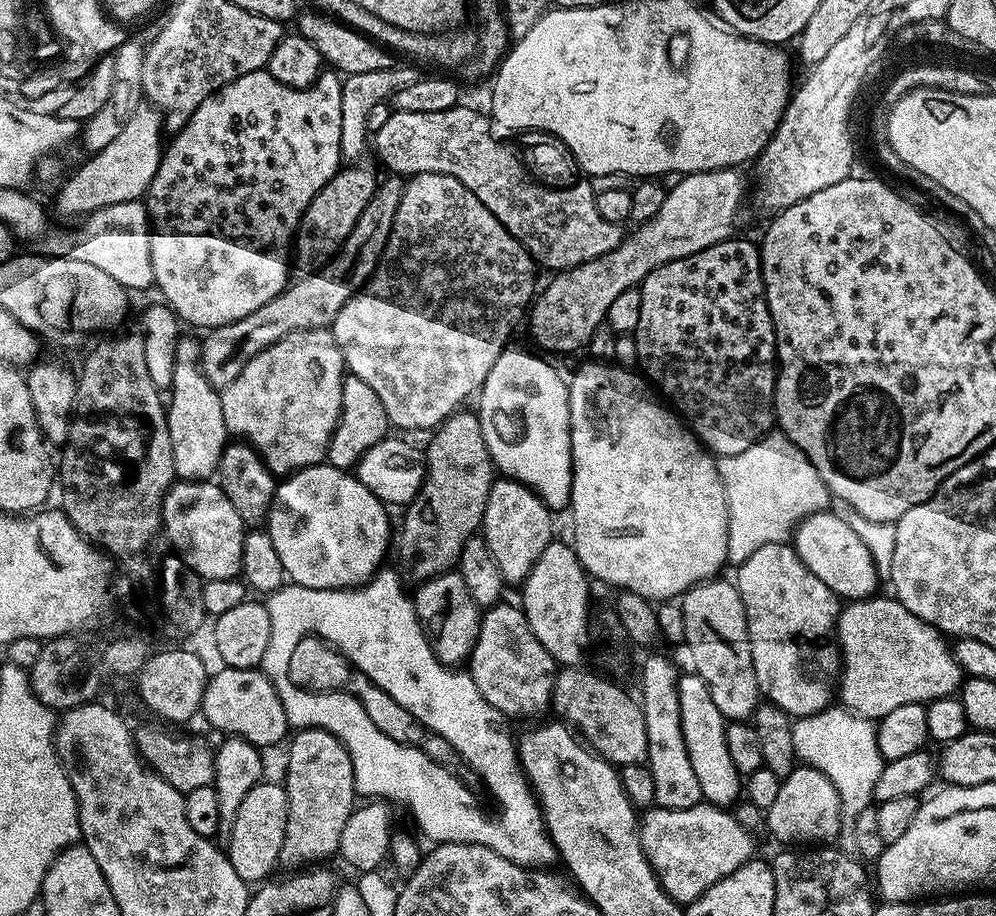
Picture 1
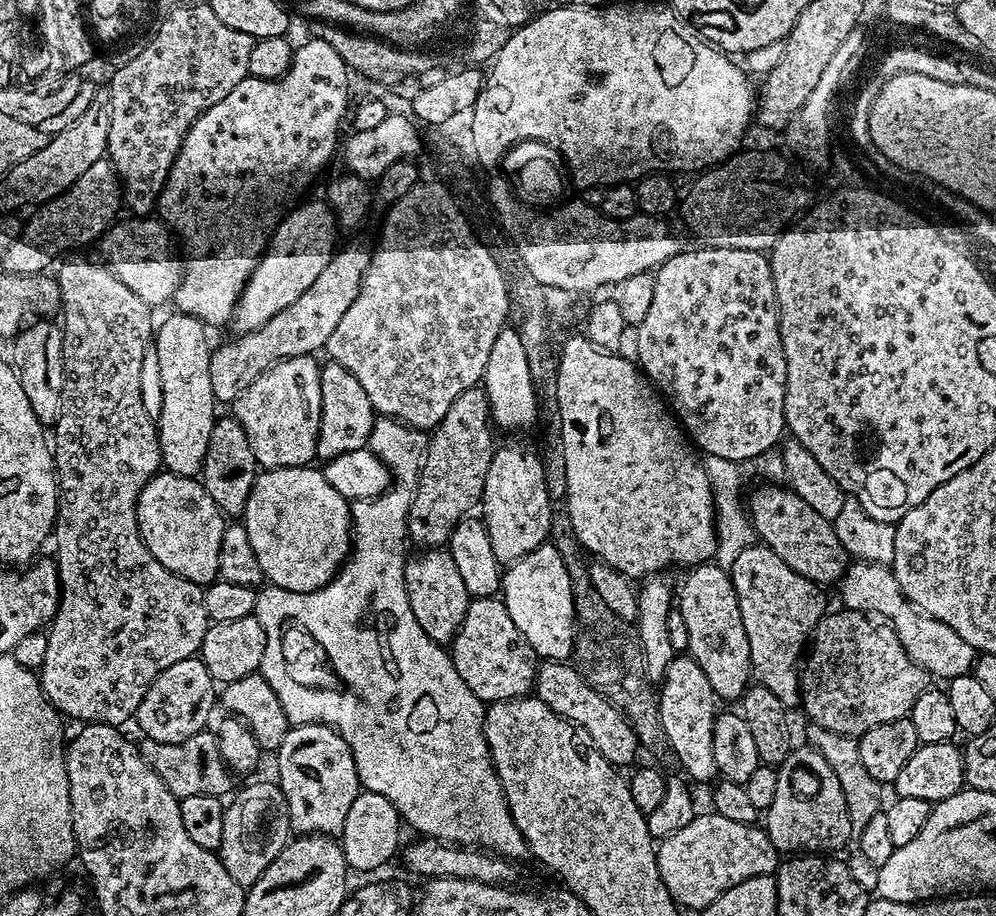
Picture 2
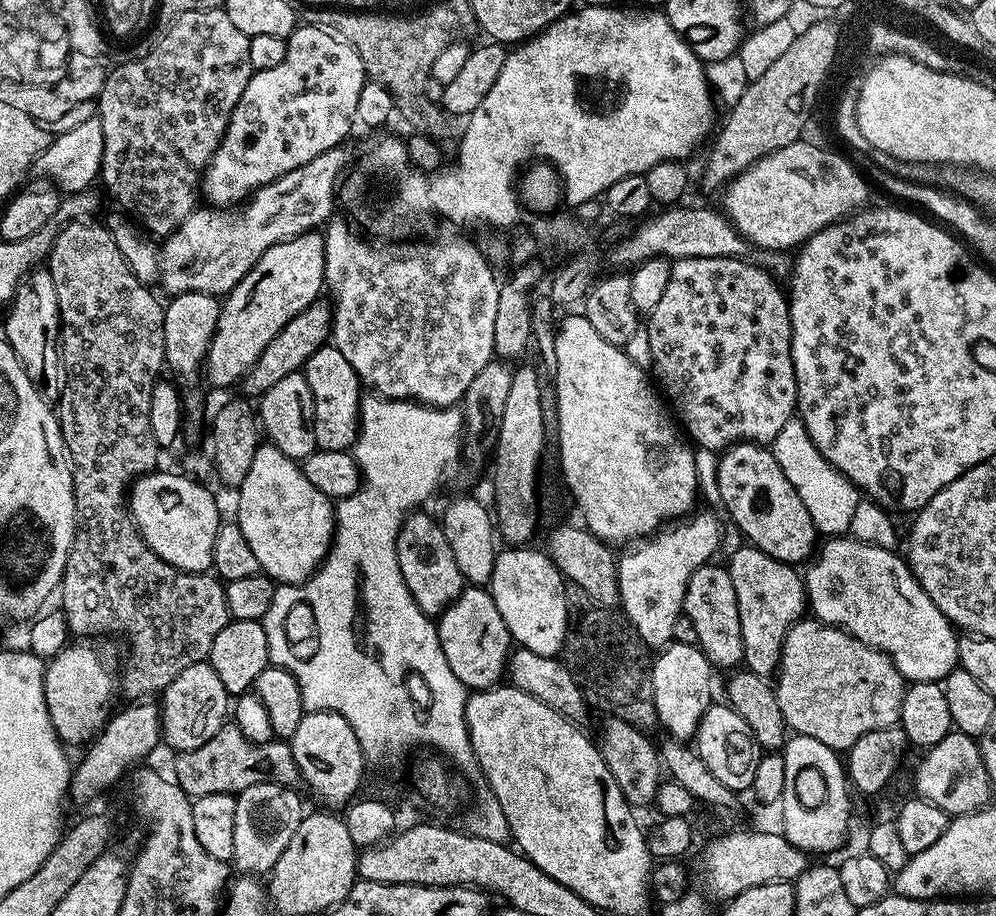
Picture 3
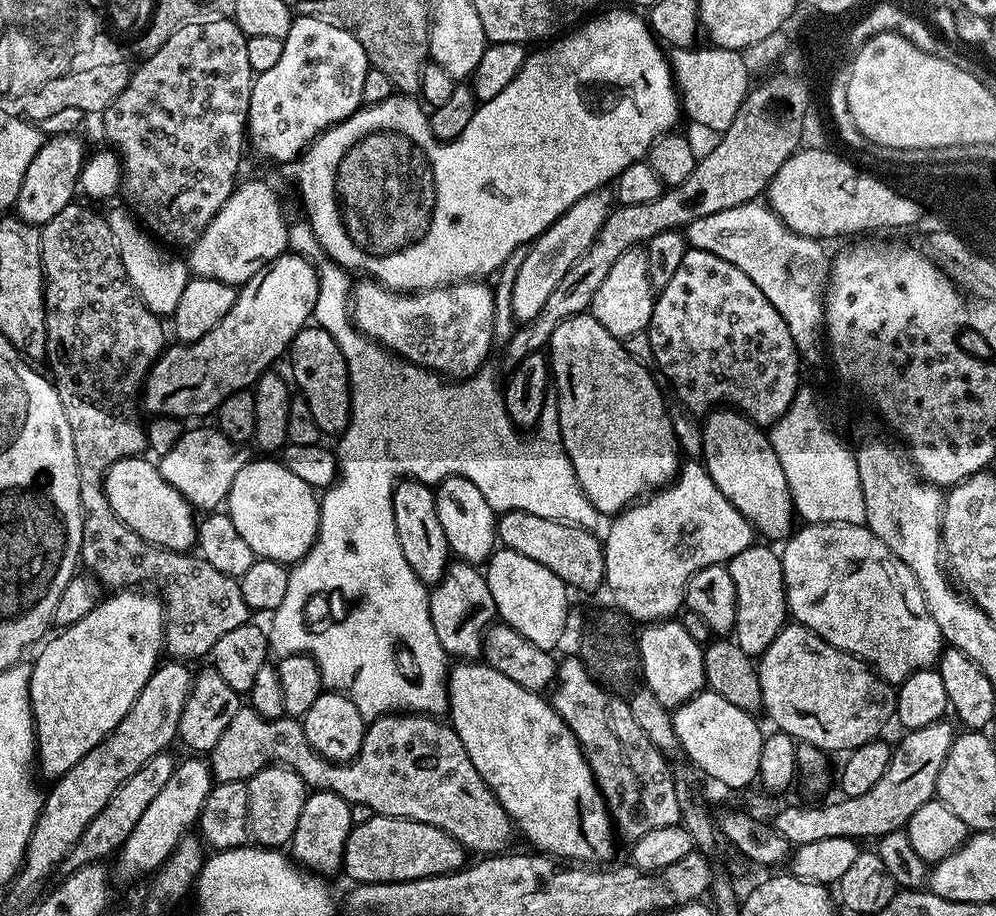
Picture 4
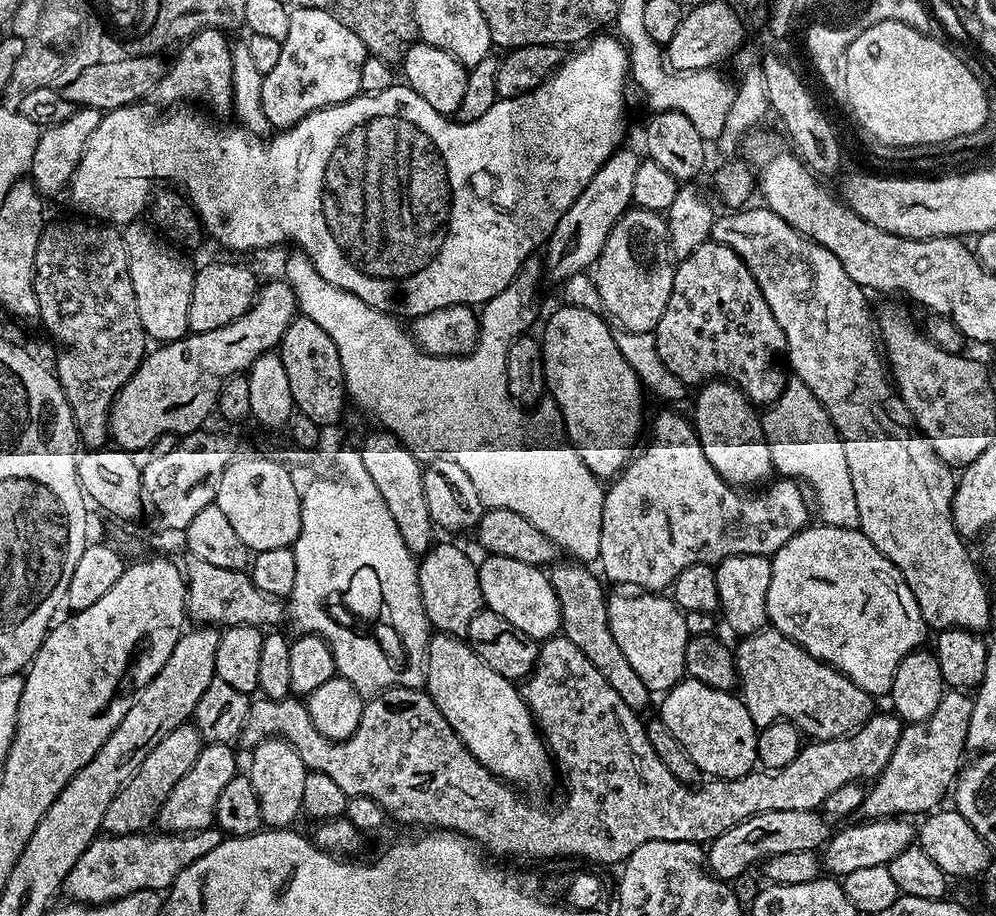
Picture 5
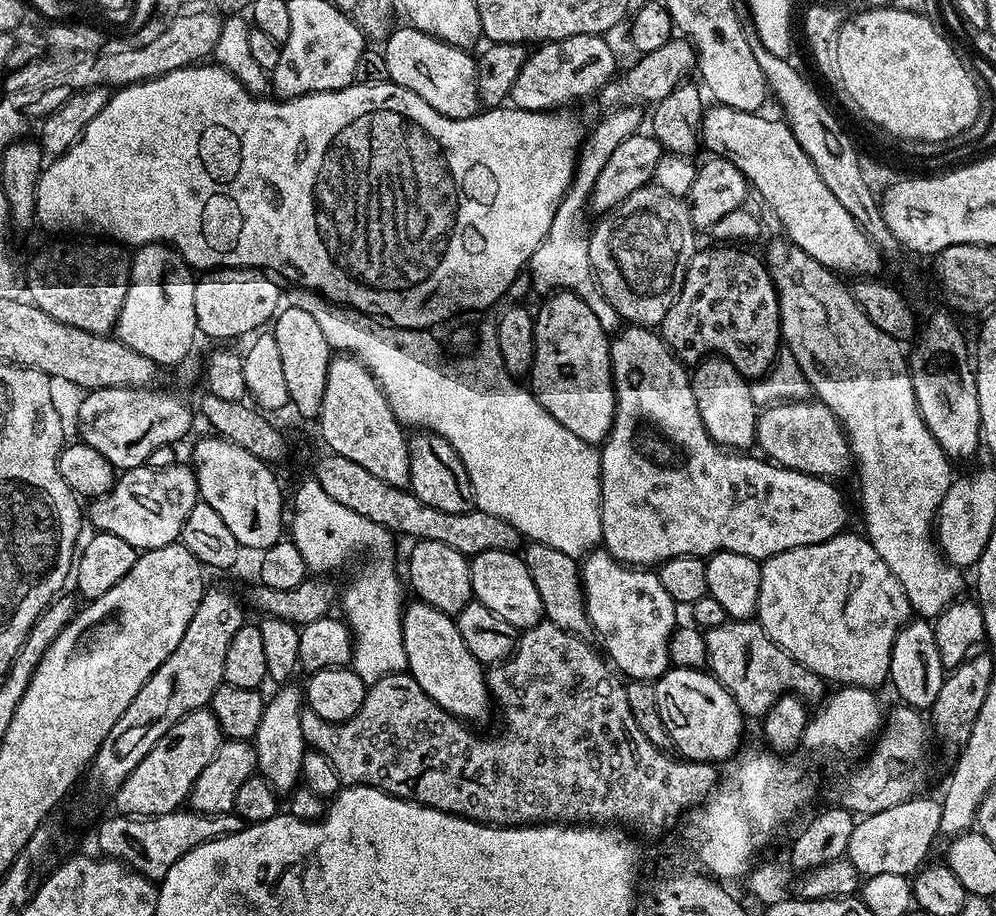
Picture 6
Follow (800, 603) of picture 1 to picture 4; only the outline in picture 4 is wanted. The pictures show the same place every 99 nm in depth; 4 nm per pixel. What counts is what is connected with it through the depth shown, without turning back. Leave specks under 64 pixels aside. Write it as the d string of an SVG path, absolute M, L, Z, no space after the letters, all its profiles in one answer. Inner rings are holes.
M753 542L742 554L729 560L726 567L730 578L734 578L736 595L736 626L734 639L736 645L746 654L758 658L778 638L783 630L788 614L788 596L784 587L782 562L777 549L764 542ZM768 547L768 548L767 548Z

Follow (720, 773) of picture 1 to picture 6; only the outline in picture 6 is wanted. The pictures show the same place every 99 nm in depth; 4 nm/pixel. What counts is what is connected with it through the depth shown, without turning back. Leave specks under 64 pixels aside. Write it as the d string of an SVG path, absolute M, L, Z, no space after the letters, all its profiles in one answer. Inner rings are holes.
M597 550L583 557L580 583L584 586L584 605L593 633L600 635L603 651L615 671L629 681L659 680L670 667L670 638L678 627L678 605L666 594L659 575L646 568L621 564L610 553Z

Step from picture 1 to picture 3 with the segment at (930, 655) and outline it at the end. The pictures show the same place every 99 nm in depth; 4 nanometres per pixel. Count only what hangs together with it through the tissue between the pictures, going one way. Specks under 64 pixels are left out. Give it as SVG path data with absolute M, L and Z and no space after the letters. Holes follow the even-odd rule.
M801 618L784 635L774 687L782 718L793 733L818 738L835 750L847 750L862 734L899 721L906 681L879 648L871 648L833 624Z

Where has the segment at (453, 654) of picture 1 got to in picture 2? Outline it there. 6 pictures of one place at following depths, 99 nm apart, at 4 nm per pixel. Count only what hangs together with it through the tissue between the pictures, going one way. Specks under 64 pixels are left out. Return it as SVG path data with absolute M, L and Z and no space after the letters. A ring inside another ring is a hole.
M424 550L419 554L421 556L413 560L411 557L404 565L404 585L410 598L410 610L414 610L418 626L426 630L435 644L448 646L466 618L470 597L458 574L458 566L454 566L454 558L447 550Z

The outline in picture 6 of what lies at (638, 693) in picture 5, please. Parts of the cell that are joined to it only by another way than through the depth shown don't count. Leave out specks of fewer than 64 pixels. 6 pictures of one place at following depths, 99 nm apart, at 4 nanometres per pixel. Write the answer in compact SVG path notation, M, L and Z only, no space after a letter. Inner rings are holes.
M529 541L523 549L522 559L526 570L530 570L530 578L534 578L538 598L542 598L547 623L575 636L591 637L592 623L584 605L584 586L580 583L580 564L577 557L563 554L552 546L546 546L545 543Z

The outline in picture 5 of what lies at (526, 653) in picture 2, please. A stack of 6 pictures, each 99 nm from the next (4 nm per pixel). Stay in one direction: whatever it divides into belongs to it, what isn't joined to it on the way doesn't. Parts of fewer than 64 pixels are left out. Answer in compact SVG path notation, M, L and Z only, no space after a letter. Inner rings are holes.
M436 542L419 557L416 573L429 625L445 636L467 637L474 614L485 607L477 561L472 561L456 544Z

